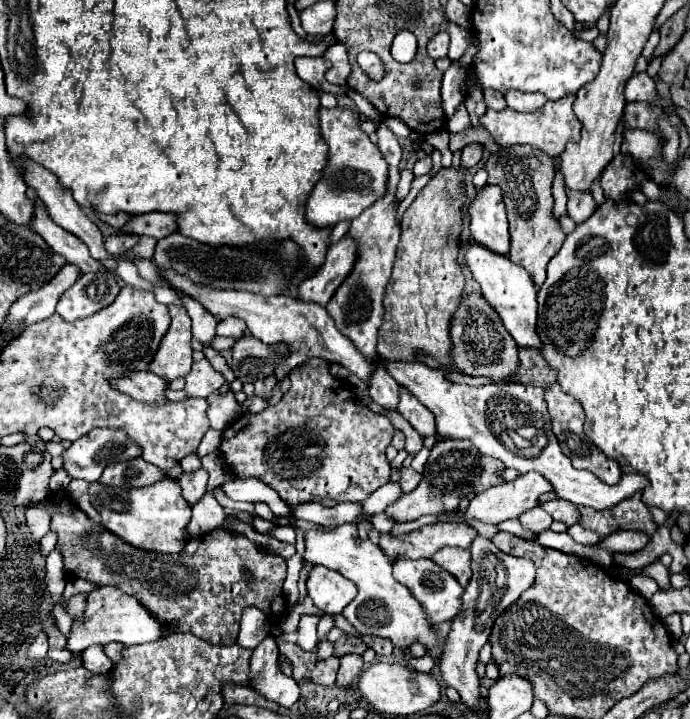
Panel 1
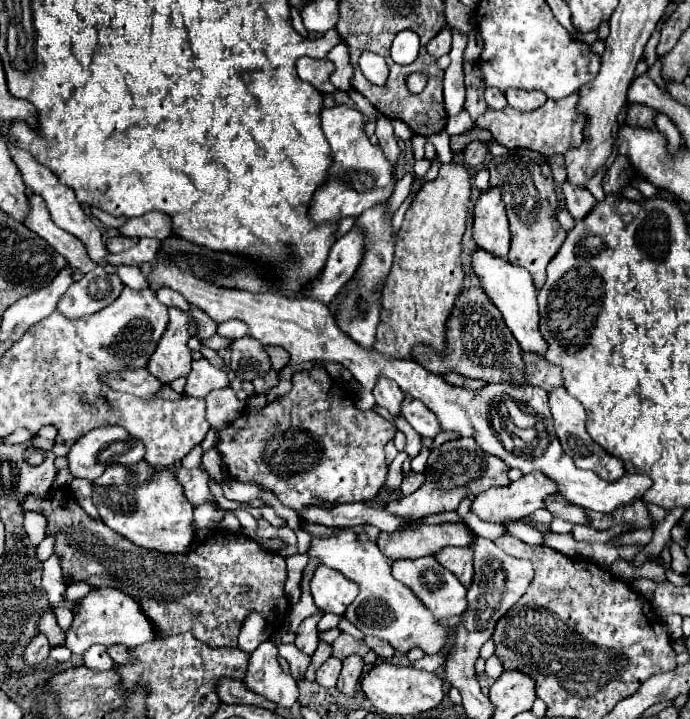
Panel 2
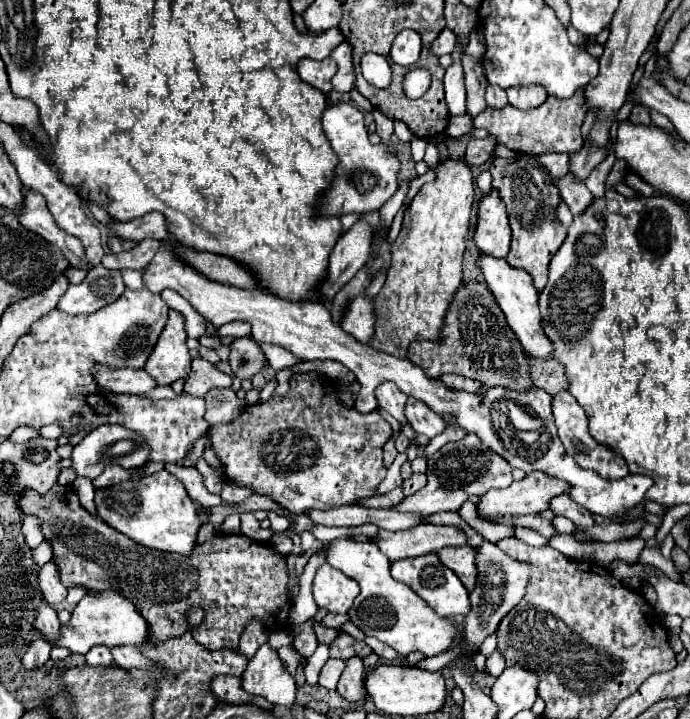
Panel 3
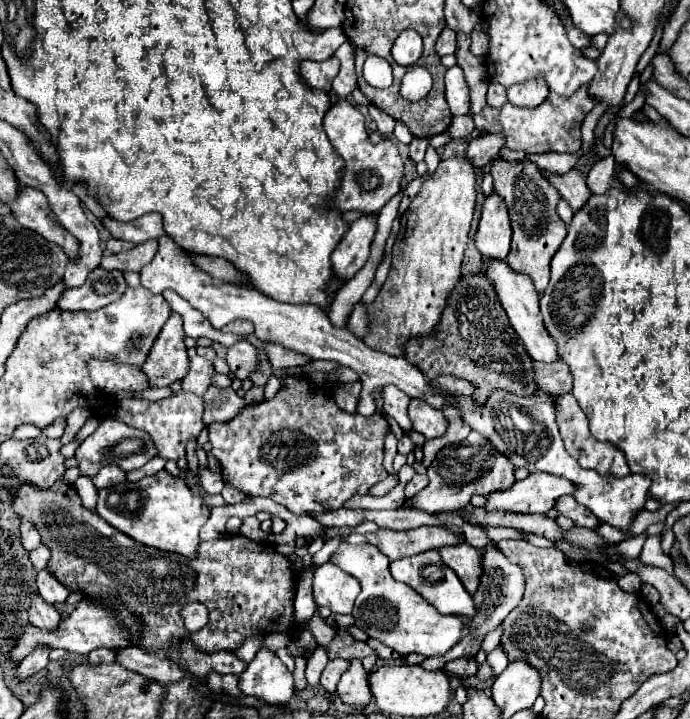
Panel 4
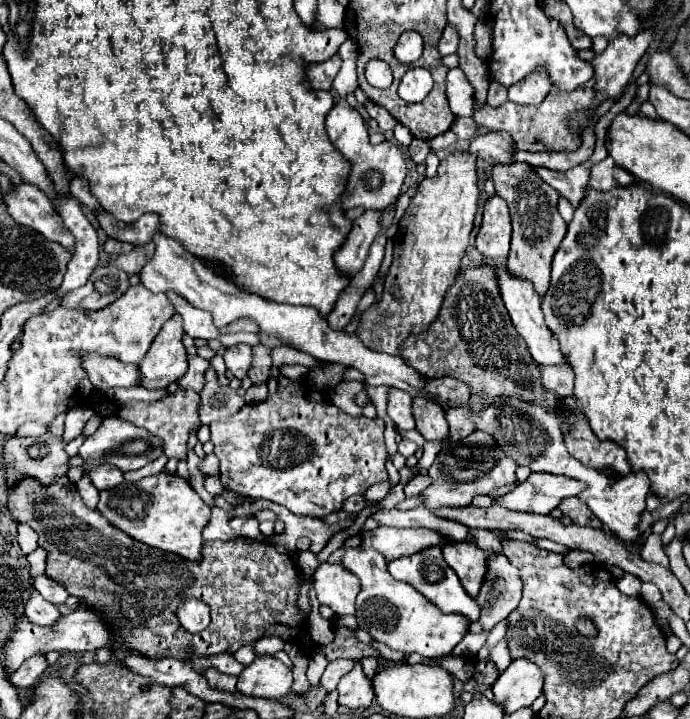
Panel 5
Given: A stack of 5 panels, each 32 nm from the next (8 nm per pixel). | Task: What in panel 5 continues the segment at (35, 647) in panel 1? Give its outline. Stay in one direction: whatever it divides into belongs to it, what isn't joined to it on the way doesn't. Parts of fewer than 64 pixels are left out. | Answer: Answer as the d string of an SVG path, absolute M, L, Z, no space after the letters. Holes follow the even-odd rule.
M36 654L36 656L24 660L24 664L12 674L12 684L14 684L14 686L24 686L24 688L28 688L28 686L42 674L44 668L46 668L46 658L44 658L44 654Z

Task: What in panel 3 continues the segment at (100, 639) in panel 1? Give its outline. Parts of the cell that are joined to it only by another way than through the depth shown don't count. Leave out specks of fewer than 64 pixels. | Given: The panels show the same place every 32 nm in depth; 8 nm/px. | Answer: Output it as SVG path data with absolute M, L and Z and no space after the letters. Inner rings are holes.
M102 590L102 592L88 592L78 606L72 612L72 620L68 626L62 626L62 636L58 642L54 642L54 646L62 646L68 648L74 654L86 654L92 646L96 644L104 644L108 648L112 646L140 646L144 642L148 642L150 638L150 628L148 622L140 616L140 612L136 610L136 606L124 598L122 594L114 592L114 590Z

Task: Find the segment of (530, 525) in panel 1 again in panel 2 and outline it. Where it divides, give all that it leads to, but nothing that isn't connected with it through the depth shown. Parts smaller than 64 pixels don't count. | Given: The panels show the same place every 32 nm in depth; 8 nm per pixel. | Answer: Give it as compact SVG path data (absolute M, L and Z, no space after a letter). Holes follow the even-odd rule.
M540 508L540 510L534 510L532 514L524 516L524 520L528 520L528 518L532 520L532 524L538 524L538 526L546 526L546 524L550 526L550 524L552 524L552 520L554 520L554 518L552 518L552 514L550 514L550 512L546 512L544 508Z

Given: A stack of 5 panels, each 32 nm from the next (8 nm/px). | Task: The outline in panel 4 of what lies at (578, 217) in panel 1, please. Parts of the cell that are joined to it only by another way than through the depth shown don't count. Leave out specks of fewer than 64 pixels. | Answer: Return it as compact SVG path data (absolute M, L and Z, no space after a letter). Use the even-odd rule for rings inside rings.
M570 170L562 176L546 172L546 176L552 180L552 186L558 188L560 196L570 204L572 212L578 212L592 196L592 192L586 186L586 176L580 176L580 172L576 172L576 170Z

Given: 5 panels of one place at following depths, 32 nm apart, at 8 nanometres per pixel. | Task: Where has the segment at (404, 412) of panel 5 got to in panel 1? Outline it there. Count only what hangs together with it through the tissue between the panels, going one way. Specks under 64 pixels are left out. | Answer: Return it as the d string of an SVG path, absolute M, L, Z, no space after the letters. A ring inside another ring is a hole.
M378 126L376 130L378 134L378 148L380 152L384 154L384 160L388 162L388 188L386 188L386 194L376 200L372 204L372 208L366 208L356 220L352 220L350 224L350 230L348 230L348 236L356 242L358 246L358 254L356 254L356 262L354 262L354 268L352 272L346 276L346 280L338 286L338 290L334 292L334 296L330 298L326 310L328 314L332 316L336 328L348 336L356 350L366 356L376 368L372 372L372 378L370 378L370 396L376 404L384 406L384 408L396 408L396 400L398 400L398 382L388 374L378 350L376 350L376 344L378 344L378 330L382 326L382 318L384 318L384 294L386 294L386 286L390 282L390 274L392 274L392 264L394 264L394 258L396 258L396 250L398 250L398 242L400 242L400 222L396 218L396 212L398 212L398 200L396 200L396 186L398 186L398 180L400 180L400 158L402 158L402 148L396 140L396 136L386 128L386 126Z

